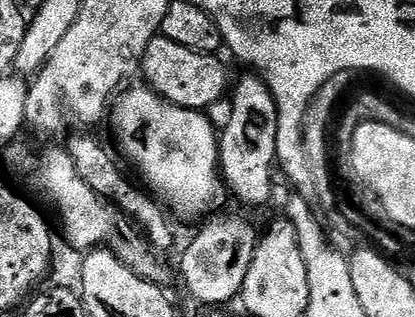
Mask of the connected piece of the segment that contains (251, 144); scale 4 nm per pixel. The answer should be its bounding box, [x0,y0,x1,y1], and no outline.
[217,71,279,205]

